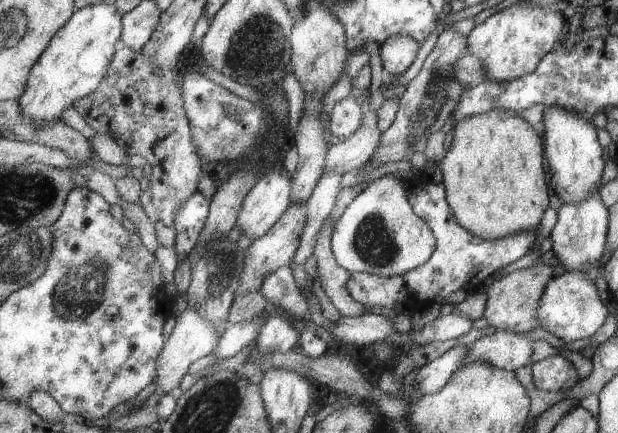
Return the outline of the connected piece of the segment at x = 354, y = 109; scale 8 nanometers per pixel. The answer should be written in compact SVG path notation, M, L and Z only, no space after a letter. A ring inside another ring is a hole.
M347 96L337 103L330 114L329 130L339 139L349 139L358 132L365 121L363 106L352 96Z

